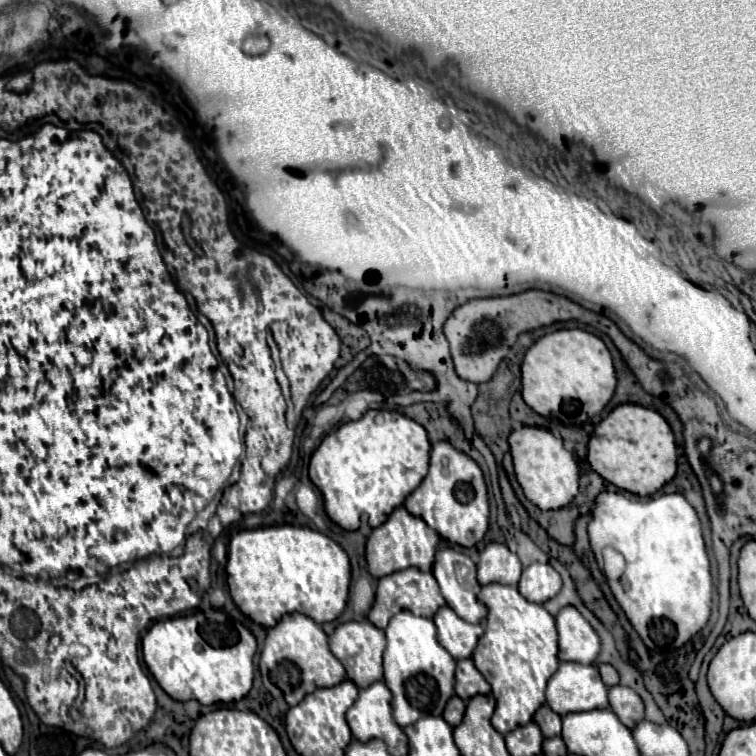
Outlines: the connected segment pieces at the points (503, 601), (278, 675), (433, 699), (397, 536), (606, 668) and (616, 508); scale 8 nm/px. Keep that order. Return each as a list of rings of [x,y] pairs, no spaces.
[[[490,583],[482,587],[478,597],[488,607],[488,617],[486,631],[474,649],[472,661],[484,679],[488,679],[496,697],[492,725],[498,733],[506,735],[516,727],[528,725],[532,715],[546,703],[546,683],[560,665],[556,621],[544,605],[530,603],[516,587]]]
[[[300,613],[284,615],[278,625],[268,631],[264,649],[260,653],[260,671],[262,677],[268,675],[268,679],[284,693],[288,705],[300,703],[300,699],[318,687],[334,687],[346,679],[346,671],[332,655],[322,627]]]
[[[400,611],[386,627],[386,641],[384,681],[392,691],[394,721],[400,727],[408,727],[424,715],[442,715],[448,699],[454,695],[456,659],[438,643],[434,621]]]
[[[396,507],[386,523],[376,527],[366,543],[366,559],[368,571],[372,577],[384,577],[392,571],[400,571],[406,567],[418,567],[420,571],[430,571],[434,563],[434,553],[440,537],[434,529],[426,525],[424,519],[406,511],[406,507]]]
[[[608,663],[606,665],[598,665],[598,669],[600,669],[600,675],[602,675],[602,679],[604,679],[604,683],[608,687],[614,687],[614,685],[620,683],[620,675],[612,665],[608,665]]]
[[[600,493],[592,511],[592,523],[588,525],[590,543],[596,559],[602,561],[602,549],[610,547],[624,555],[626,569],[620,579],[610,579],[608,585],[624,609],[628,621],[638,631],[650,651],[678,649],[690,637],[694,637],[710,617],[712,609],[712,575],[710,561],[702,537],[700,519],[694,507],[680,495],[658,495],[648,501],[630,501],[620,493]]]

